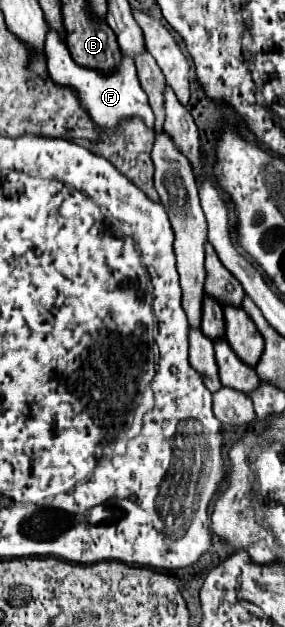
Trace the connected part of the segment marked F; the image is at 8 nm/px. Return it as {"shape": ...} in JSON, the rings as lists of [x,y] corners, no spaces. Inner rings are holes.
{"shape":[[[52,29],[48,31],[44,51],[48,57],[50,79],[60,87],[72,87],[72,91],[76,91],[76,95],[80,99],[80,105],[84,105],[84,111],[88,111],[88,115],[92,115],[92,121],[96,125],[106,127],[106,129],[116,129],[124,119],[142,119],[148,129],[154,129],[154,113],[148,107],[148,97],[146,97],[144,89],[140,87],[140,81],[136,77],[136,67],[130,57],[122,55],[122,61],[120,61],[116,73],[106,77],[100,71],[76,65],[74,59],[70,57],[66,43],[60,41],[60,35]]]}

